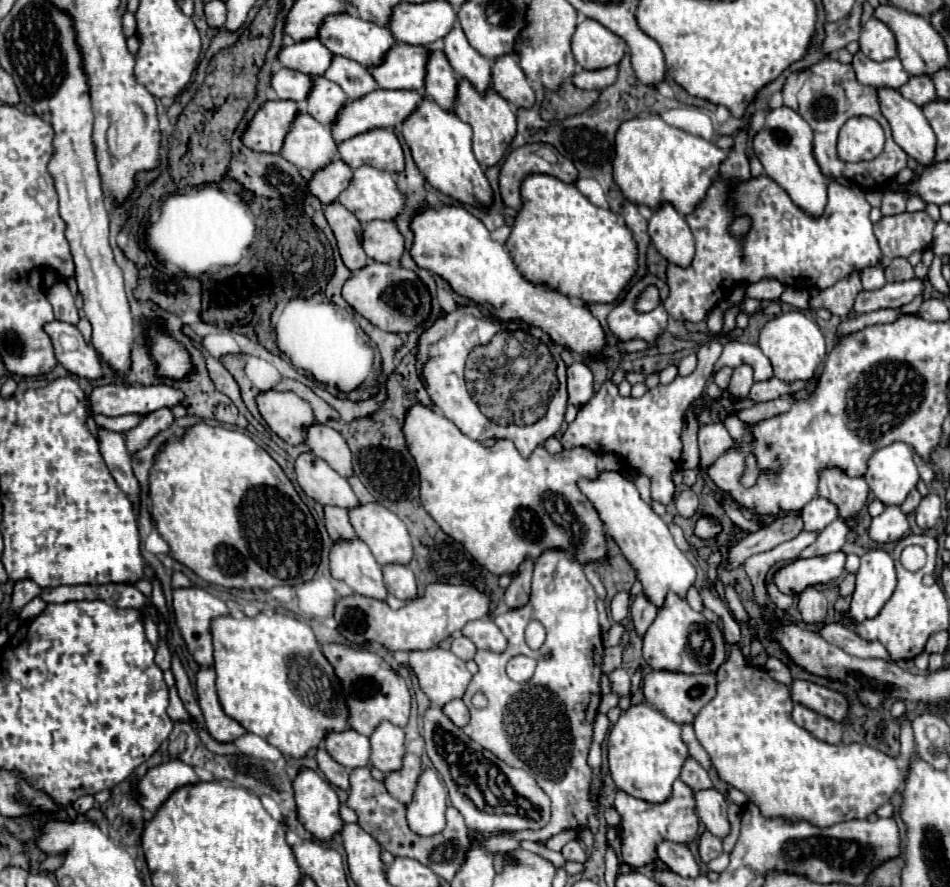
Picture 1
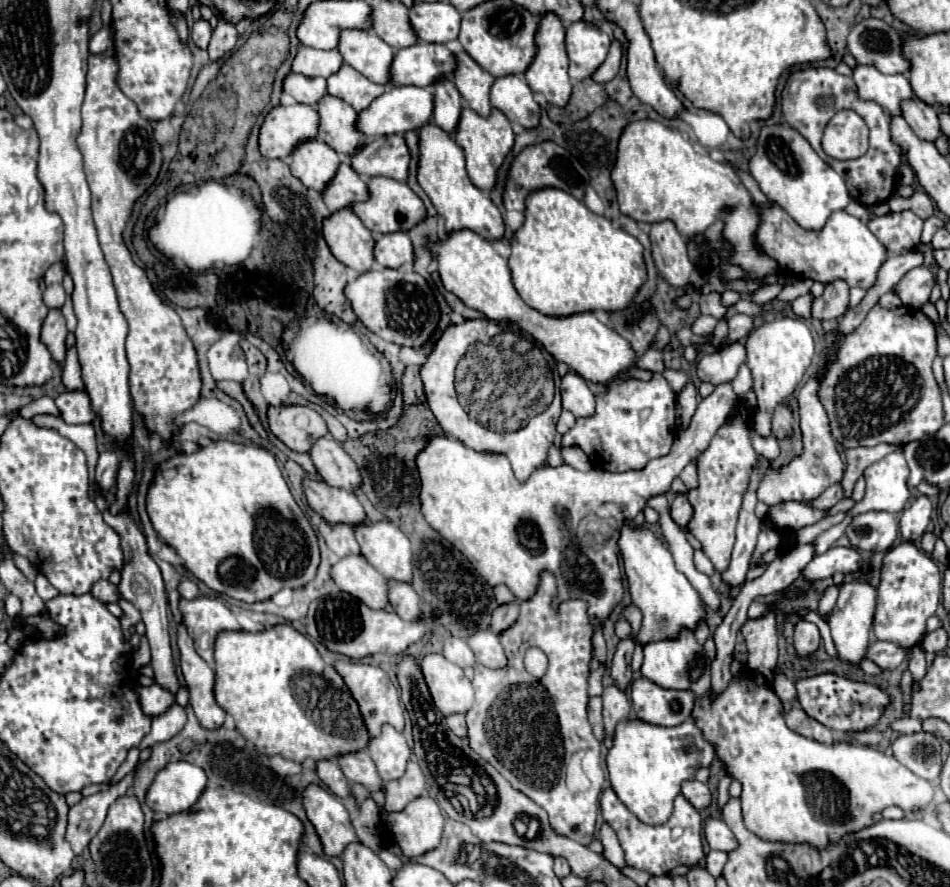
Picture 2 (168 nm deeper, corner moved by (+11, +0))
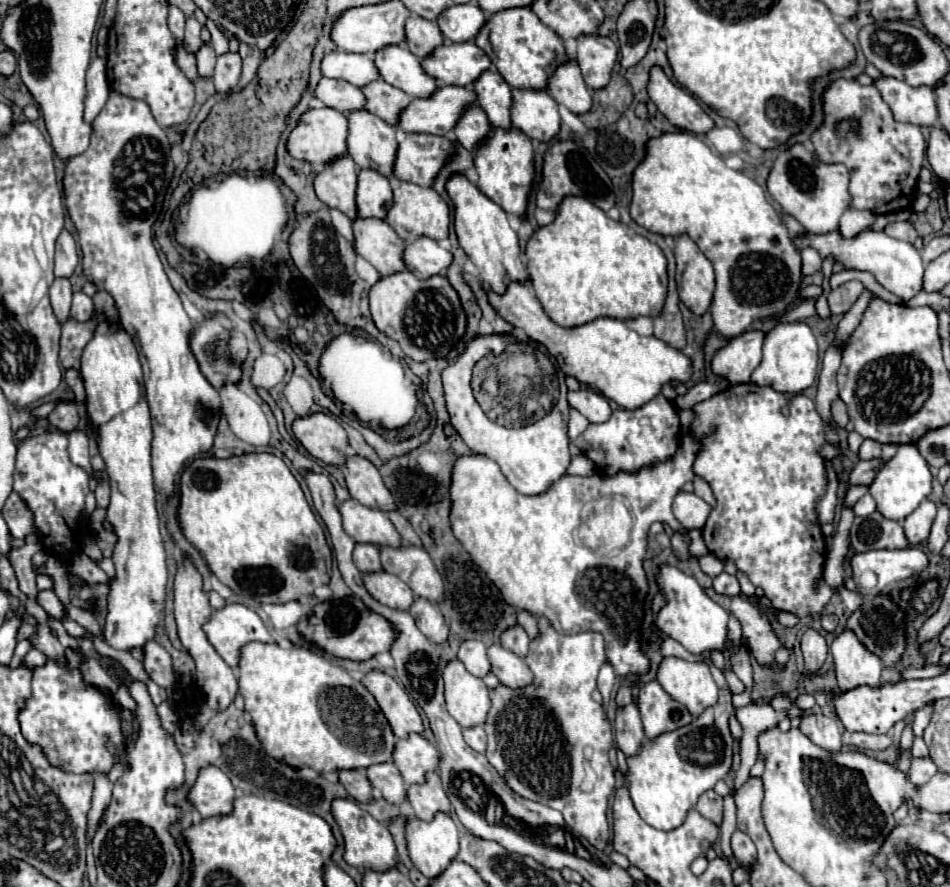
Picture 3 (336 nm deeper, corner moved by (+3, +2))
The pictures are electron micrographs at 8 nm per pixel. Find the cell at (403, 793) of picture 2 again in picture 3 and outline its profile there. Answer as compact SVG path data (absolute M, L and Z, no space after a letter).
M435 772L427 774L425 784L413 784L407 788L407 800L415 808L419 820L433 820L433 814L445 812L451 814L451 802L441 786L441 778Z

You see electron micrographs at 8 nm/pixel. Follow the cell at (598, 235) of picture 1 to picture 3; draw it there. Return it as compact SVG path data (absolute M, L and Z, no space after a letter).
M565 198L559 206L555 222L539 228L525 250L529 260L529 276L539 302L549 318L565 328L581 326L599 316L633 320L639 316L657 318L667 296L667 260L661 248L647 238L635 234L623 222L615 222L601 208L585 198Z

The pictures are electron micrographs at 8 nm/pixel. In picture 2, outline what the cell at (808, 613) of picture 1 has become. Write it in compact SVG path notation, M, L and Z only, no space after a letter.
M799 618L797 624L795 624L795 650L799 656L809 656L811 652L815 652L821 644L821 636L819 636L819 630L813 622L809 620L803 620Z

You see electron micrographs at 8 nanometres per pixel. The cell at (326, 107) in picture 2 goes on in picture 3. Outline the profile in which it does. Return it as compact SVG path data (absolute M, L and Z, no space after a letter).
M351 112L349 116L347 154L359 168L375 170L385 178L393 178L393 164L397 154L395 128L375 114Z

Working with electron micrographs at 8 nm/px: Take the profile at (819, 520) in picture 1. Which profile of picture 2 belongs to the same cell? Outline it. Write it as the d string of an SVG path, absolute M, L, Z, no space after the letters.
M833 484L833 486L829 486L819 498L811 500L809 506L811 506L811 508L817 508L817 510L829 510L829 508L833 508L841 498L843 498L843 488L841 488L841 484Z

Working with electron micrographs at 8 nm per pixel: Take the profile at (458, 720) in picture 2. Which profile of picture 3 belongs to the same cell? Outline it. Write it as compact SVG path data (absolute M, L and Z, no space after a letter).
M483 726L467 728L467 730L463 730L463 736L465 736L465 742L467 742L473 750L477 750L477 752L485 752L485 742L487 742L487 738L485 738L485 730L483 730Z

